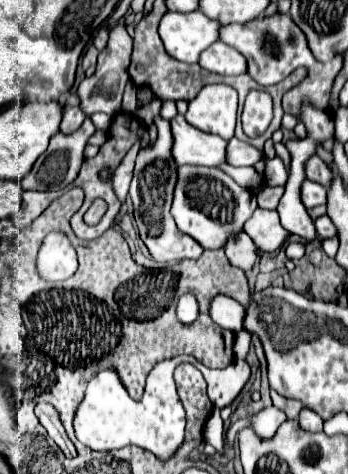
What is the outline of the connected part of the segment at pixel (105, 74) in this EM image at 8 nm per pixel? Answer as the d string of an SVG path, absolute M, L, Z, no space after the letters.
M120 22L110 30L108 46L98 54L98 66L96 72L90 78L84 78L84 82L78 86L78 96L80 96L80 108L90 116L94 112L104 112L108 116L116 116L120 112L122 104L122 92L126 82L130 80L128 76L128 64L130 64L130 54L132 54L132 38L126 32L126 26Z

